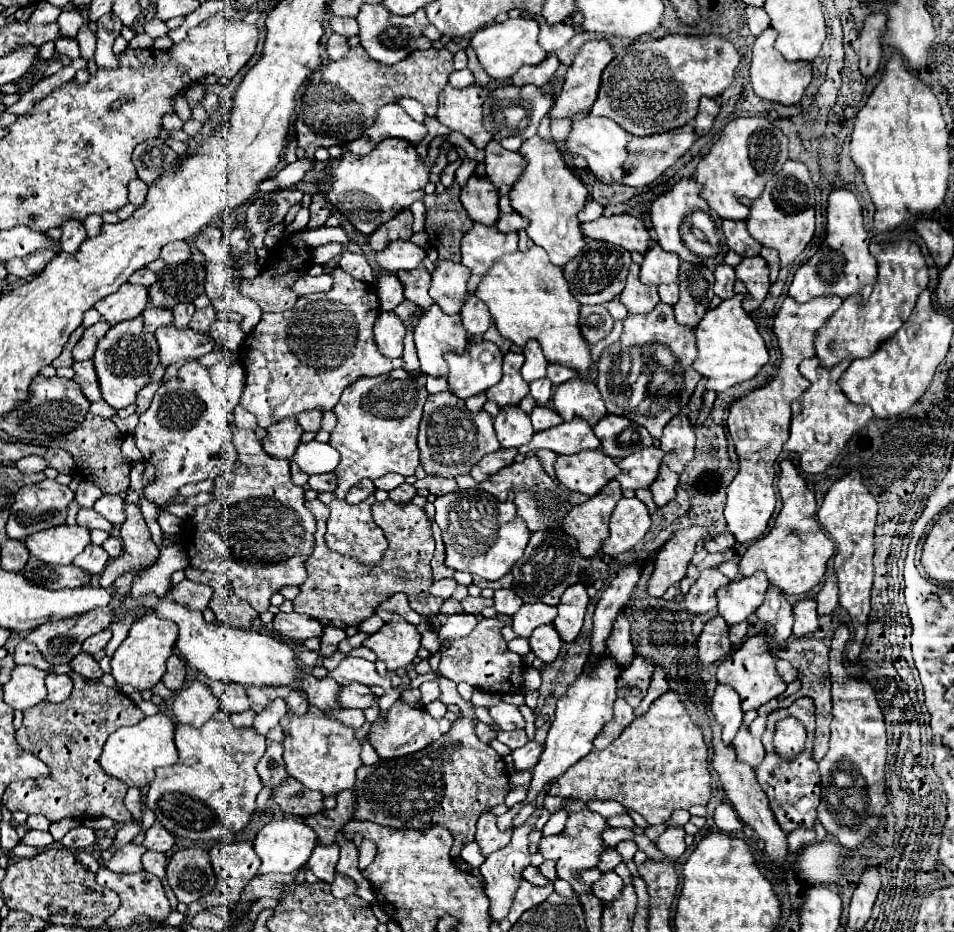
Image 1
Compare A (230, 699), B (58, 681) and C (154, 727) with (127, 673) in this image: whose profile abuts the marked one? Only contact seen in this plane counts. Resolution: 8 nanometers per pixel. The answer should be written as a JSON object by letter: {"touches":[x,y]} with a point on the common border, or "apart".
{"A":"apart","B":"apart","C":"apart"}

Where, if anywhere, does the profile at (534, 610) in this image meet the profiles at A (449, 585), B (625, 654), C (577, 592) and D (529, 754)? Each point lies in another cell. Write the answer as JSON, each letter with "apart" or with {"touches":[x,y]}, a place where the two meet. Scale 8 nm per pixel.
{"A":"apart","B":"apart","C":{"touches":[556,614]},"D":"apart"}

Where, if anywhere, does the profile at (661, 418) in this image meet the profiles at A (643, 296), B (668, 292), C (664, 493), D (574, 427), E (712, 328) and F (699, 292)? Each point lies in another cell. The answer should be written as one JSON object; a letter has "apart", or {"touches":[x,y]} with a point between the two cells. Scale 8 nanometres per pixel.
{"A":{"touches":[647,312]},"B":{"touches":[666,303]},"C":"apart","D":"apart","E":{"touches":[695,357]},"F":{"touches":[680,323]}}

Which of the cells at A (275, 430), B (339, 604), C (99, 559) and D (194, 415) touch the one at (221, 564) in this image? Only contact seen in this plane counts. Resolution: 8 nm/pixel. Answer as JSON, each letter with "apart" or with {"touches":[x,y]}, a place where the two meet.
{"A":{"touches":[272,455]},"B":{"touches":[314,541]},"C":"apart","D":{"touches":[234,463]}}

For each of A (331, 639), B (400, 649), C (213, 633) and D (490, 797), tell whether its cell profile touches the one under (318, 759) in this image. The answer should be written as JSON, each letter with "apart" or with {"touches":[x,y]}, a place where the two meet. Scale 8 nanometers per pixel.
{"A":"apart","B":"apart","C":{"touches":[317,709]},"D":{"touches":[356,775]}}

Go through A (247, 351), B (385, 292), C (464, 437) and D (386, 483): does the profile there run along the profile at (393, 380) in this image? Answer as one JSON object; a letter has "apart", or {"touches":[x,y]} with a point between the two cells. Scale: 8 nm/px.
{"A":{"touches":[358,379]},"B":"apart","C":{"touches":[418,430]},"D":{"touches":[388,473]}}

